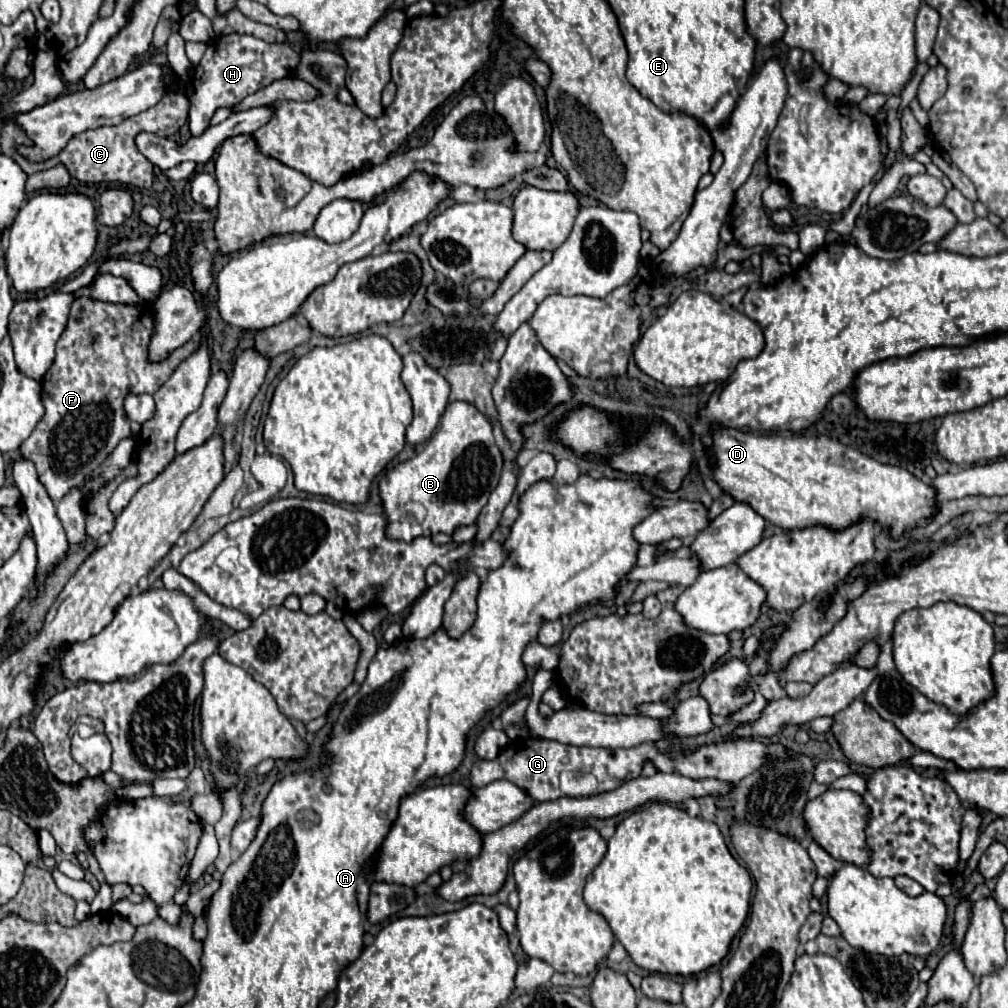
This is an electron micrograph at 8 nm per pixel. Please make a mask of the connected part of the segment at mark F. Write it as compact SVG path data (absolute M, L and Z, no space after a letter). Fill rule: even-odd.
M88 296L72 302L68 326L56 342L56 358L40 382L44 418L20 446L22 458L36 466L38 480L52 502L60 502L74 488L82 488L118 442L132 436L124 410L126 394L154 394L176 366L200 348L200 342L192 338L166 360L150 362L148 344L152 332L154 306L150 302L112 304Z

